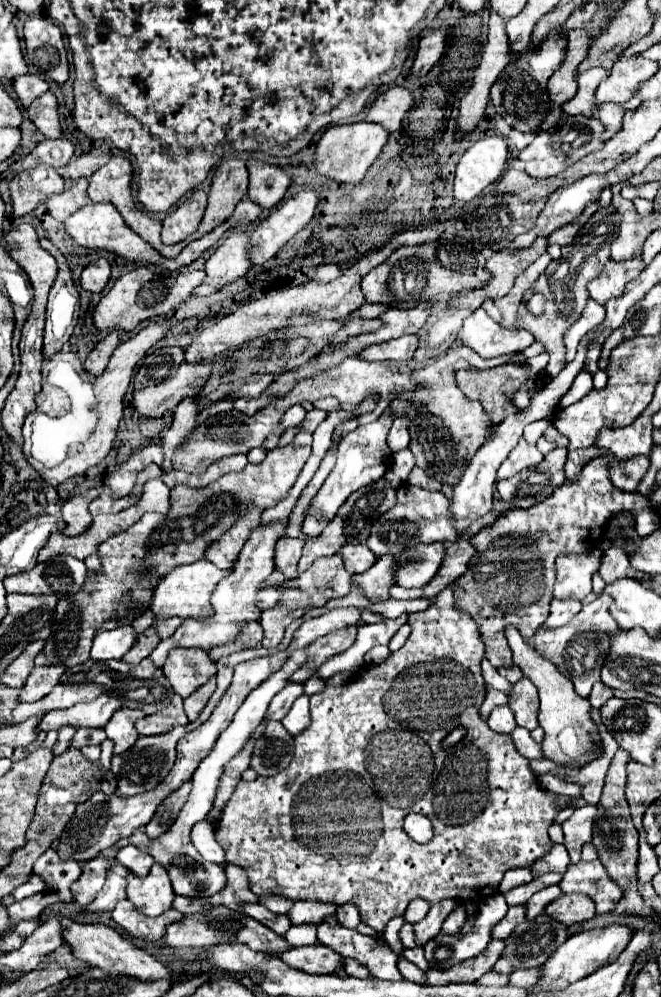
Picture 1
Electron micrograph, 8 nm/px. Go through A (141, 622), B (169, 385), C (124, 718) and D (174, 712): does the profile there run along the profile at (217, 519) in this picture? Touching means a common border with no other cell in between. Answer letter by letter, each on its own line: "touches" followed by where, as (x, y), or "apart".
A: touches (138, 615)
B: apart
C: apart
D: apart

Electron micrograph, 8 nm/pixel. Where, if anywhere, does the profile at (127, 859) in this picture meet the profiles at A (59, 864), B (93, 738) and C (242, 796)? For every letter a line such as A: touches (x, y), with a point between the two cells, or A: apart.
A: apart
B: apart
C: apart

